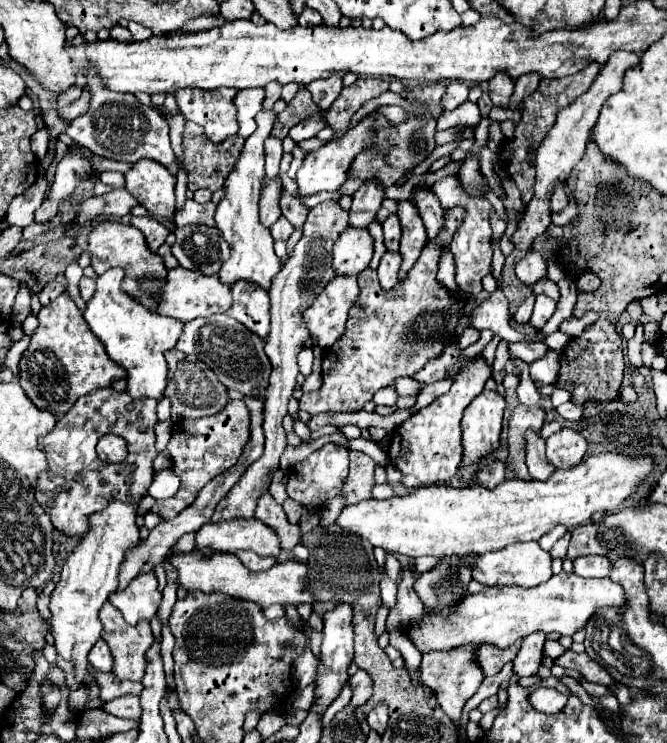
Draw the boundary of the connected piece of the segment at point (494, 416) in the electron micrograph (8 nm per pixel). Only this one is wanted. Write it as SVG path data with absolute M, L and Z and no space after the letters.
M482 390L464 410L464 420L462 420L464 460L462 460L462 466L472 464L498 448L504 408L506 408L506 400L500 392Z

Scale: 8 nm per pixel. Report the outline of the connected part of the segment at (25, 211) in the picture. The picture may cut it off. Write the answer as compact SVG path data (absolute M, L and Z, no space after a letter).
M40 176L30 188L28 188L28 194L20 194L18 198L12 200L10 208L8 208L8 214L6 214L6 222L8 224L14 224L14 226L30 226L34 222L34 212L40 208L42 200L46 198L46 192L48 192L48 182L46 182L46 176Z

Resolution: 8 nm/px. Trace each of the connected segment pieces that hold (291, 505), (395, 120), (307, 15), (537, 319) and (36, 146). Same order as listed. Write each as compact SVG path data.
M288 498L283 503L282 507L290 523L296 524L299 522L303 511L302 505L300 505L298 502L294 501L293 499Z
M382 106L380 110L378 110L382 116L386 116L392 124L404 124L408 118L410 118L410 114L406 112L406 110L402 110L400 106Z
M306 8L304 14L300 14L298 24L302 24L302 26L318 26L318 24L322 24L322 16L316 10Z
M536 296L536 304L534 304L534 312L532 312L532 318L530 318L530 324L538 330L542 328L548 318L554 314L556 310L556 302L548 296Z
M38 130L30 142L32 142L32 152L36 154L36 158L42 160L48 148L48 130Z

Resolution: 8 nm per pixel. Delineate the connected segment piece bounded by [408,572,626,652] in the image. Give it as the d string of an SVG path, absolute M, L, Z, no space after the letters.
M560 572L548 582L532 588L494 586L480 594L468 594L454 612L428 612L416 624L412 624L408 632L420 652L450 650L470 642L478 646L496 644L500 648L508 648L516 640L522 640L534 632L558 632L562 636L572 636L576 630L584 628L600 608L622 610L624 606L624 588L610 578L580 578L574 572Z

